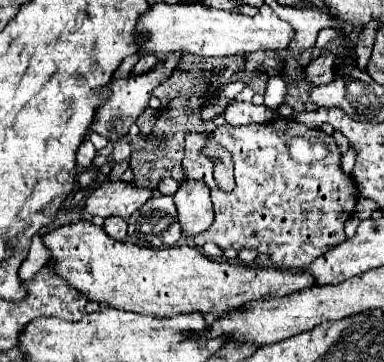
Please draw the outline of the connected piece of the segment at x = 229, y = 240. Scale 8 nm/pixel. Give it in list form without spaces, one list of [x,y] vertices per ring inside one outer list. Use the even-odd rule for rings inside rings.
[[[279,118],[269,124],[249,124],[249,126],[219,126],[213,134],[191,132],[185,136],[185,156],[183,168],[187,178],[201,178],[211,188],[211,198],[215,206],[215,222],[208,230],[194,237],[197,246],[205,242],[215,242],[221,250],[233,248],[253,248],[271,256],[271,262],[283,270],[305,270],[313,260],[323,256],[329,248],[345,240],[343,224],[355,214],[357,188],[339,166],[339,150],[333,136],[322,130],[309,130],[303,124],[293,122],[293,118]],[[207,138],[215,138],[217,144],[233,154],[235,162],[235,188],[231,192],[219,190],[213,180],[213,162],[203,154]]]

